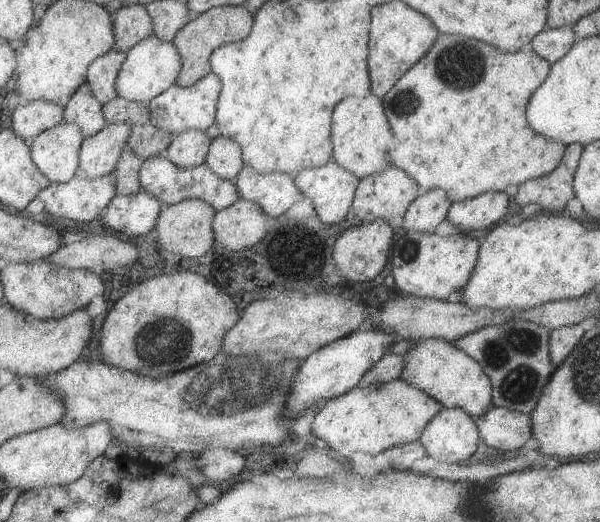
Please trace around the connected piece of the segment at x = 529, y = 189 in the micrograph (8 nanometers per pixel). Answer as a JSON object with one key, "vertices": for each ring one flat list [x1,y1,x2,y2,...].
{"vertices":[[578,143,565,146,562,158,554,170,517,186,515,203,520,207,523,204,536,204,543,211,559,214,566,202,574,197,573,176,582,148]]}

